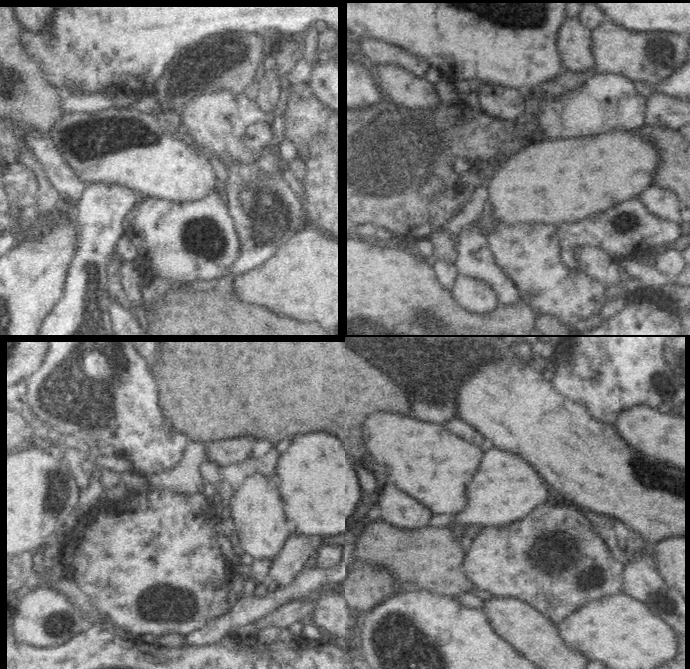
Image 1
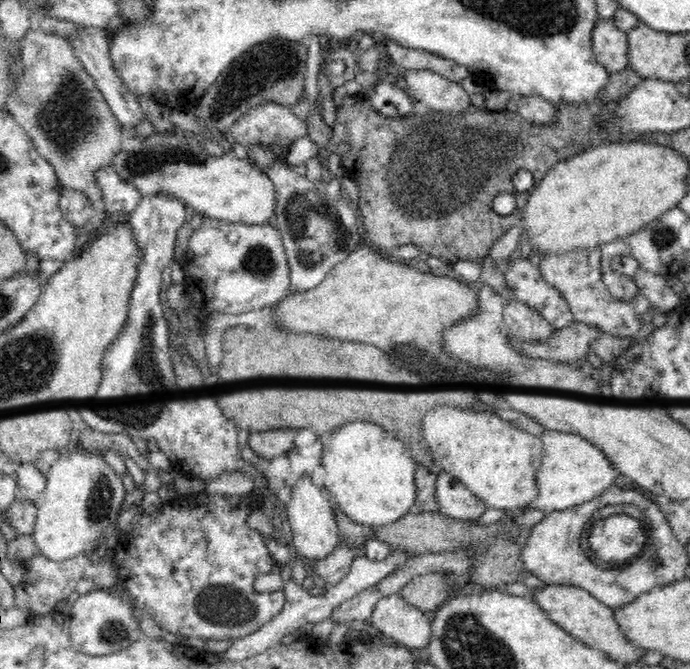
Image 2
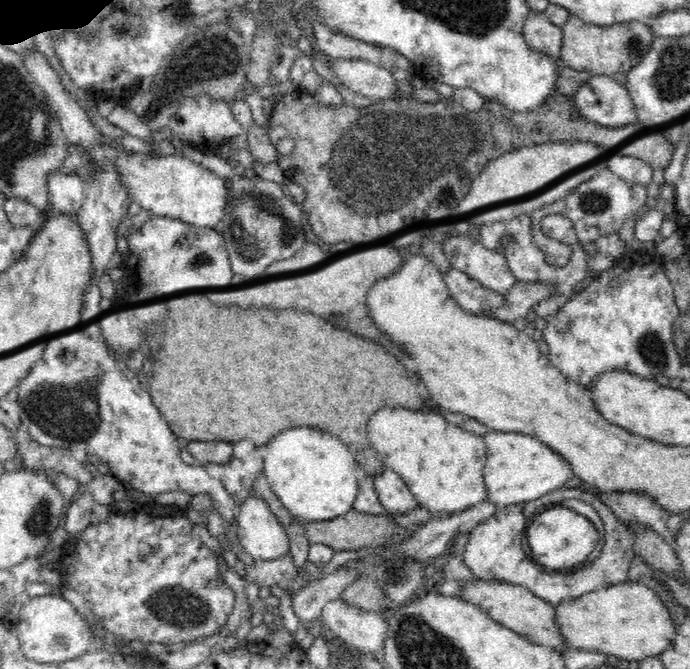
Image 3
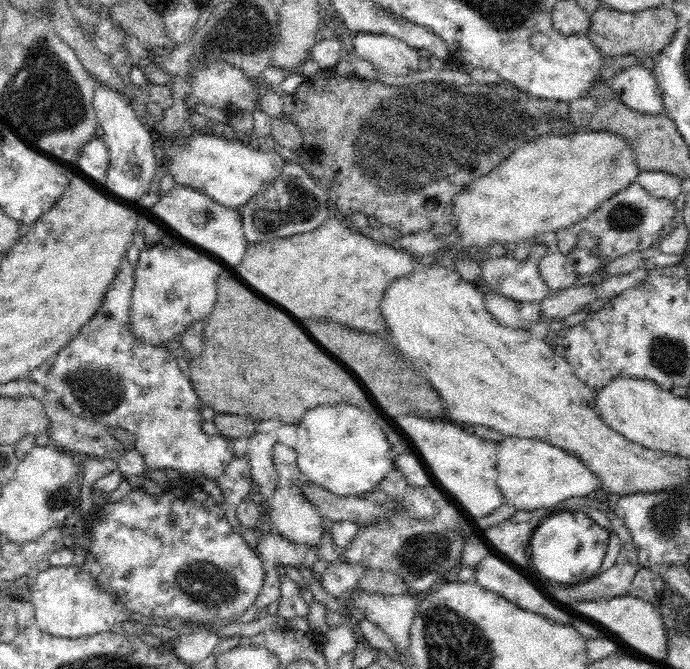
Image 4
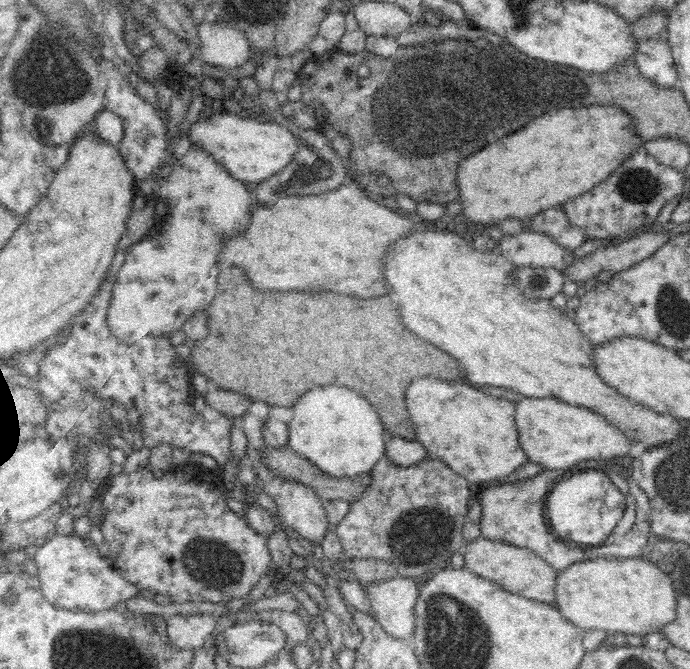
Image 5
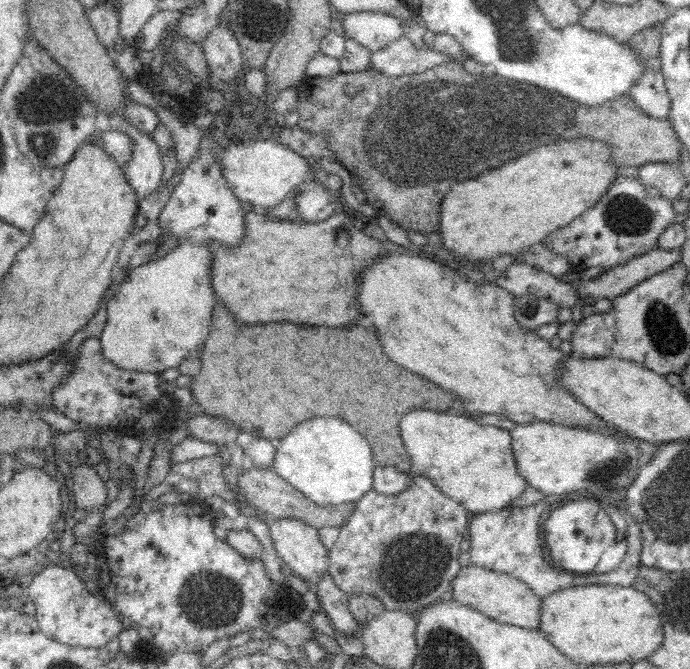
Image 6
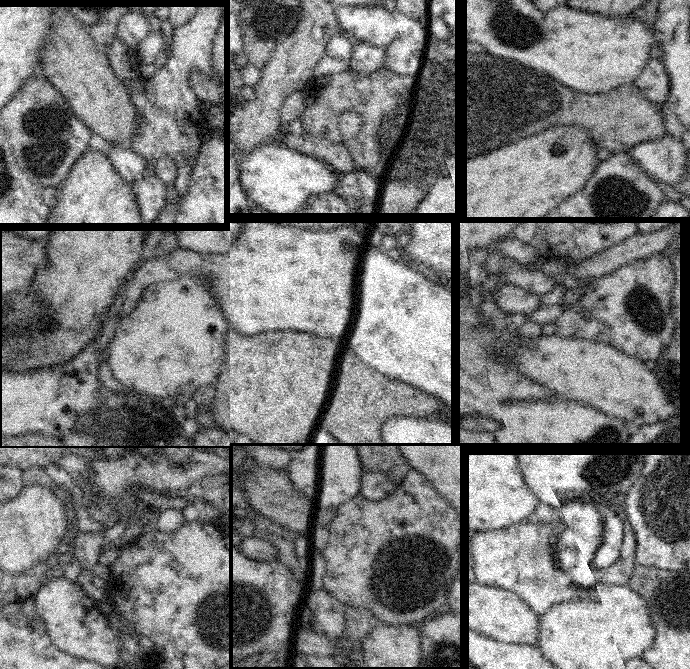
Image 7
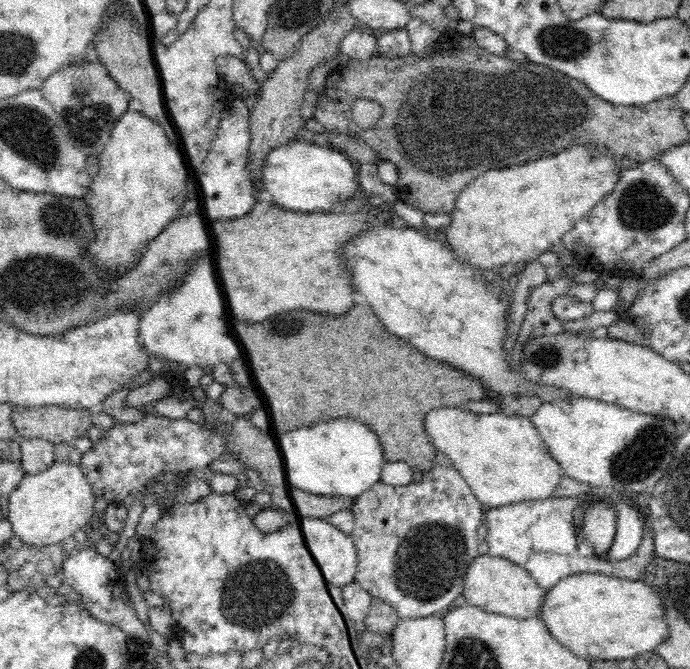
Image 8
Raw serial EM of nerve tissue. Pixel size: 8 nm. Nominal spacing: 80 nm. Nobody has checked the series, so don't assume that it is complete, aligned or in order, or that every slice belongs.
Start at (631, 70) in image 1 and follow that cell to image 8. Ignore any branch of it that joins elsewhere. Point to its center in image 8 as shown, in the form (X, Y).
(663, 0)

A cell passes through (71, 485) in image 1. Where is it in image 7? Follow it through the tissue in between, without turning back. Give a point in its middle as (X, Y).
(20, 534)

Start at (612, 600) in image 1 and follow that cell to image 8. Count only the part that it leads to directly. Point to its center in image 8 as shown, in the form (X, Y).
(625, 618)

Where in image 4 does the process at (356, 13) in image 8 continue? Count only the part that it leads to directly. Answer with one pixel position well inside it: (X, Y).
(394, 57)

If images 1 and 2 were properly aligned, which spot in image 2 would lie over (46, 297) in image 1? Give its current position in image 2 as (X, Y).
(102, 324)

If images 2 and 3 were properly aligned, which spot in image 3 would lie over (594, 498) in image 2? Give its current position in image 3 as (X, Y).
(539, 498)

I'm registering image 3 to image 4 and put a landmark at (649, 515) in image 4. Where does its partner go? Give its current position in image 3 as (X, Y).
(637, 505)

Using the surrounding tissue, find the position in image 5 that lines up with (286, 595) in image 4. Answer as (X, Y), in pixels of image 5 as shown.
(285, 573)

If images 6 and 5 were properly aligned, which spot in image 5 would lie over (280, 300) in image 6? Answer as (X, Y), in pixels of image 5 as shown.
(288, 270)

